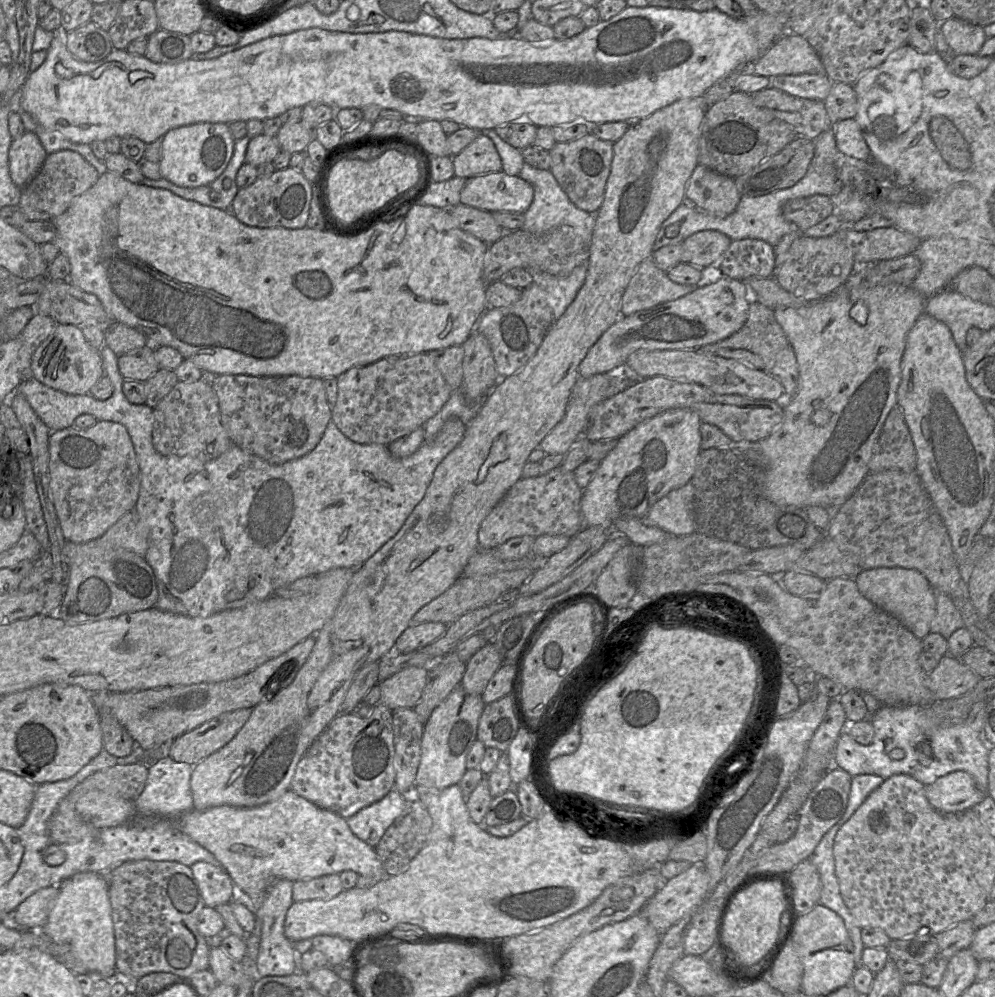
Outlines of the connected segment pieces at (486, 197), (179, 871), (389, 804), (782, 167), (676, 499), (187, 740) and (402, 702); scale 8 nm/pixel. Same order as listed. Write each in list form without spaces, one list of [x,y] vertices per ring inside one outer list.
[[[503,171],[479,175],[467,179],[460,193],[460,203],[490,213],[514,212],[525,214],[534,198],[532,185],[520,176],[507,175]]]
[[[136,860],[124,862],[110,870],[108,873],[101,874],[107,878],[108,883],[111,915],[114,926],[116,958],[115,966],[117,970],[117,978],[124,979],[125,981],[135,981],[150,973],[166,972],[171,973],[171,975],[178,977],[179,979],[188,979],[194,973],[209,968],[210,947],[207,945],[205,937],[203,937],[197,929],[198,917],[205,907],[205,903],[203,901],[197,881],[194,878],[189,866],[175,861]]]
[[[391,789],[382,799],[345,818],[352,833],[375,848],[386,829],[403,813],[408,796]]]
[[[797,136],[775,155],[769,157],[746,174],[734,178],[741,196],[761,196],[795,185],[807,172],[815,152],[814,140]]]
[[[691,481],[658,500],[646,518],[671,536],[694,533],[694,488]]]
[[[252,709],[224,713],[180,735],[172,742],[168,757],[195,766],[232,740],[249,719]]]
[[[411,666],[380,681],[380,703],[391,710],[414,708],[427,682],[428,666]]]

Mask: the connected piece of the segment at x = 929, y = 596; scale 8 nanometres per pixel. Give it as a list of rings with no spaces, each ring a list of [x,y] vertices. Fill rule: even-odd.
[[[874,568],[860,571],[854,580],[862,596],[895,617],[915,637],[922,640],[930,633],[936,613],[936,591],[920,572],[905,568]]]

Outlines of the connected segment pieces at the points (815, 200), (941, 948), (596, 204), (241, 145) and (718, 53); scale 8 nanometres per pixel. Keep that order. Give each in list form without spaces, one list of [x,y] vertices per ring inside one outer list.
[[[815,194],[788,200],[782,207],[784,218],[804,231],[834,213],[833,198]]]
[[[966,920],[937,934],[935,936],[938,944],[937,956],[950,959],[960,950],[969,948],[975,932],[972,920]]]
[[[589,133],[572,141],[556,142],[549,152],[550,171],[570,201],[577,208],[595,214],[604,201],[613,160],[613,143]]]
[[[246,135],[235,141],[234,151],[227,167],[209,185],[185,188],[177,186],[163,178],[159,180],[150,180],[145,177],[141,184],[169,190],[183,199],[192,200],[202,205],[221,210],[229,210],[239,189],[236,184],[236,174],[242,164],[245,163],[246,149],[250,139],[251,138]]]
[[[646,6],[646,7],[625,7],[620,13],[613,16],[607,21],[600,21],[598,24],[592,27],[586,27],[586,29],[581,32],[580,34],[569,38],[565,40],[552,40],[550,42],[545,43],[531,43],[524,39],[521,39],[519,37],[511,37],[511,38],[504,38],[504,39],[487,39],[482,37],[475,37],[475,38],[467,38],[467,39],[446,39],[446,38],[440,38],[440,37],[433,37],[429,35],[422,35],[422,34],[414,34],[410,32],[405,31],[387,31],[382,33],[347,33],[347,32],[340,32],[340,31],[330,31],[330,30],[324,30],[321,28],[309,28],[305,30],[298,30],[289,34],[285,35],[276,35],[272,37],[268,37],[266,39],[260,40],[258,42],[255,42],[253,44],[244,46],[240,49],[237,49],[233,52],[226,53],[220,57],[212,58],[208,60],[204,59],[194,59],[190,58],[185,61],[181,61],[176,64],[160,64],[155,63],[147,59],[144,55],[137,55],[137,54],[131,54],[126,51],[126,49],[123,50],[115,50],[113,49],[112,52],[105,57],[104,59],[100,61],[94,61],[94,62],[85,62],[77,57],[75,57],[66,47],[65,44],[65,32],[61,30],[55,30],[53,31],[55,33],[54,38],[50,44],[49,49],[47,50],[47,57],[45,61],[41,64],[41,66],[31,72],[22,89],[21,89],[21,108],[30,114],[44,129],[51,132],[59,132],[62,134],[65,138],[70,140],[73,143],[77,144],[91,144],[94,141],[105,141],[106,139],[110,137],[135,137],[144,142],[145,144],[149,144],[157,140],[158,138],[163,137],[170,129],[177,128],[180,126],[185,125],[191,125],[195,123],[232,123],[235,121],[249,121],[251,119],[258,119],[258,120],[265,120],[268,118],[274,118],[277,116],[280,116],[287,110],[294,108],[294,107],[303,107],[306,104],[310,102],[319,102],[324,103],[332,107],[335,111],[343,108],[359,108],[362,110],[363,107],[367,105],[378,105],[383,108],[392,109],[401,112],[403,115],[412,115],[412,116],[419,116],[423,119],[432,119],[437,121],[442,120],[452,120],[458,124],[460,124],[462,127],[470,127],[478,131],[486,131],[491,130],[494,128],[497,128],[498,126],[505,125],[509,122],[530,122],[538,127],[546,126],[546,127],[554,127],[559,124],[564,123],[586,123],[589,125],[597,125],[600,123],[605,122],[616,122],[616,121],[625,121],[629,120],[631,118],[646,118],[655,111],[672,104],[673,102],[681,99],[688,99],[688,98],[695,98],[699,96],[703,96],[705,92],[713,86],[719,79],[727,75],[728,73],[734,71],[735,69],[742,67],[742,66],[749,66],[753,64],[765,51],[767,51],[777,40],[779,40],[781,37],[783,37],[785,34],[792,34],[787,33],[785,30],[785,27],[783,24],[781,24],[774,16],[769,15],[767,13],[764,13],[762,11],[757,12],[753,16],[738,20],[734,19],[722,12],[720,12],[718,9],[713,9],[711,11],[706,12],[697,12],[689,9],[667,9],[667,8],[660,8],[660,7],[653,7],[653,6]]]

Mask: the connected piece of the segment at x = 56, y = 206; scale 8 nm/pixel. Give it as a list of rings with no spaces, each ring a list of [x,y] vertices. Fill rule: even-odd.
[[[62,150],[48,154],[35,177],[22,188],[18,205],[28,220],[52,221],[68,209],[74,198],[92,187],[99,176],[96,169],[77,152]]]

